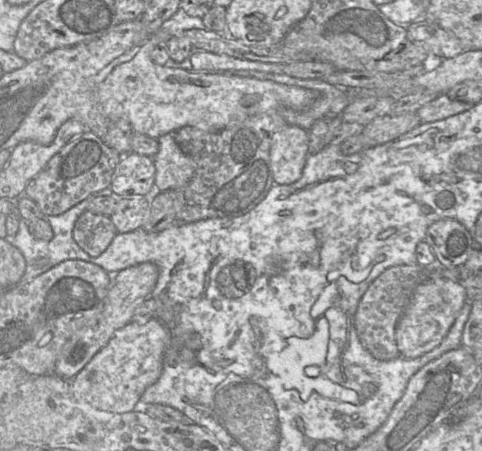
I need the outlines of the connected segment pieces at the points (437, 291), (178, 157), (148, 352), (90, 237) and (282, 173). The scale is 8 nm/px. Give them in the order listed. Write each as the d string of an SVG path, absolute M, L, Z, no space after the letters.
M431 275L419 284L396 327L399 357L418 358L439 346L466 301L466 288L452 277Z
M172 134L162 135L157 140L159 150L153 157L155 190L165 192L186 186L195 173L195 163L182 152Z
M152 318L143 325L131 321L117 330L107 345L72 378L74 398L101 411L117 414L134 411L144 391L159 379L169 344L170 332L158 319Z
M83 212L75 222L73 239L89 256L100 256L111 244L117 230L109 216Z
M286 125L276 132L270 146L274 184L289 185L300 179L308 155L308 134L305 129Z

